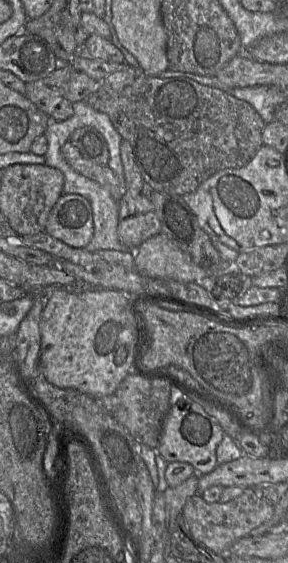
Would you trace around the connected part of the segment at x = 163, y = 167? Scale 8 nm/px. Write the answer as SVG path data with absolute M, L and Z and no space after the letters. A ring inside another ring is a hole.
M141 73L131 85L121 90L99 84L86 101L96 111L107 114L122 139L130 144L144 182L154 191L170 196L192 193L217 172L245 166L264 145L262 132L266 123L251 105L189 78L160 78Z

